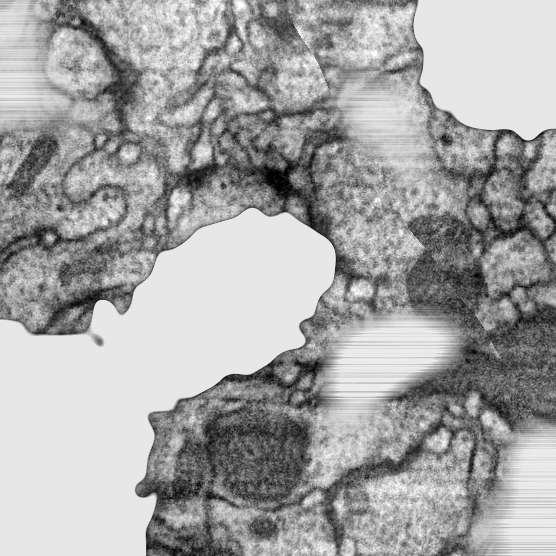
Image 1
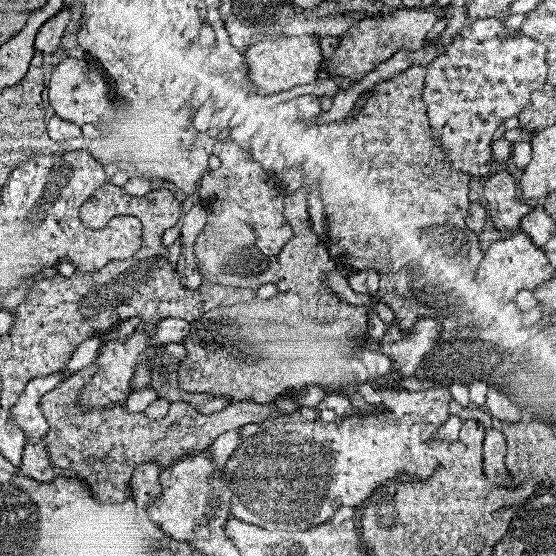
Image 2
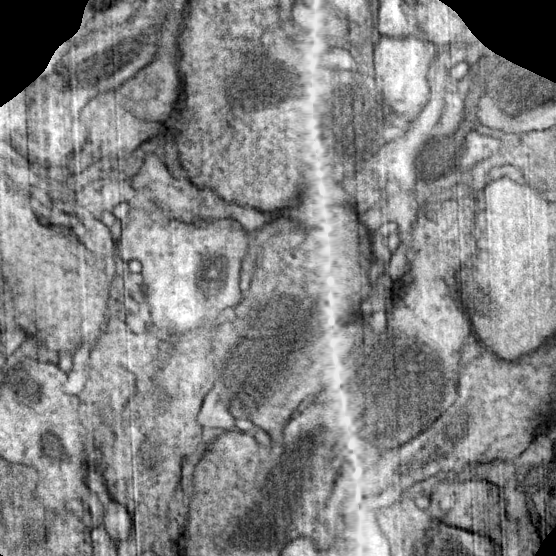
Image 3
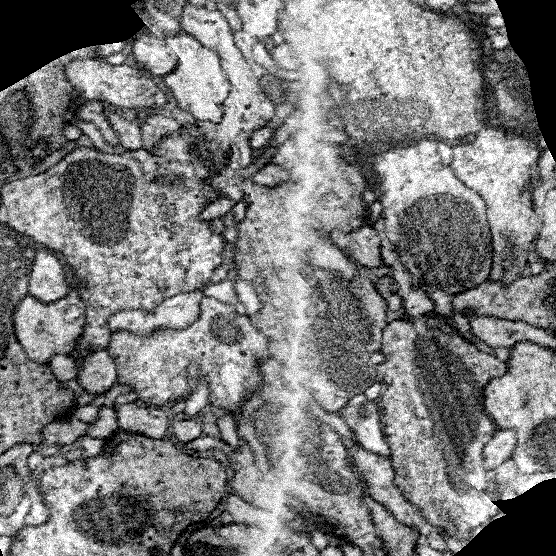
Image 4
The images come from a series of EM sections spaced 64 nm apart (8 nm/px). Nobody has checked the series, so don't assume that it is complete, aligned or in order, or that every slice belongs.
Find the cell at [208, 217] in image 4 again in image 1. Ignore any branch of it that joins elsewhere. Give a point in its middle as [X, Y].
[360, 290]

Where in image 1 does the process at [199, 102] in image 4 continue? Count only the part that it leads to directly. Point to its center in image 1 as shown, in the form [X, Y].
[520, 260]

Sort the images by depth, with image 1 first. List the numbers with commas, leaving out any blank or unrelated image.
1, 2, 3, 4

